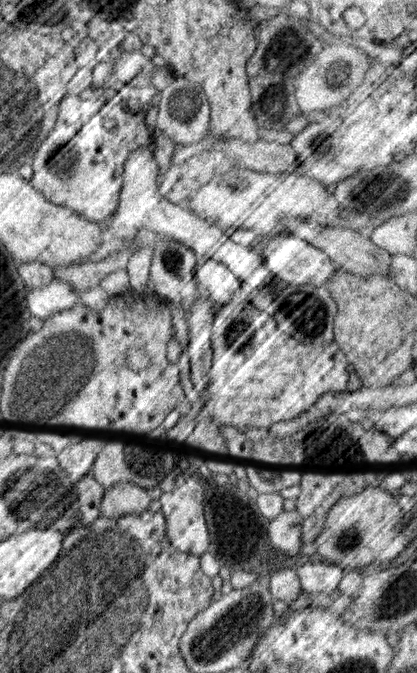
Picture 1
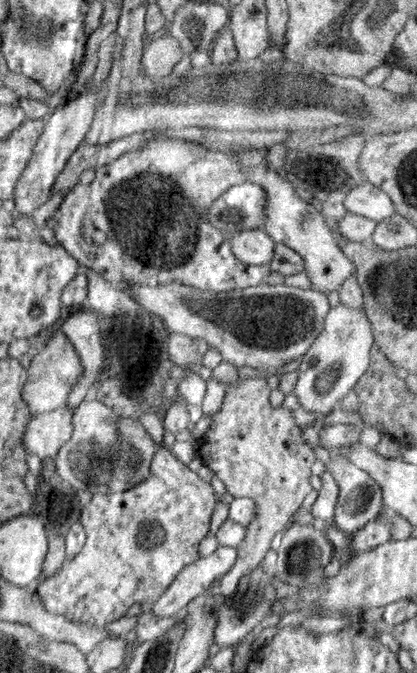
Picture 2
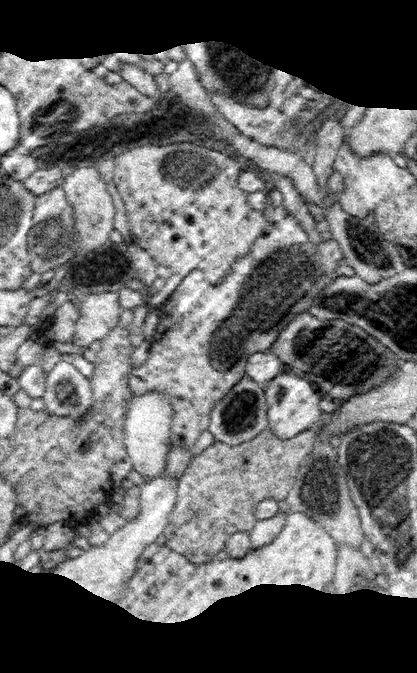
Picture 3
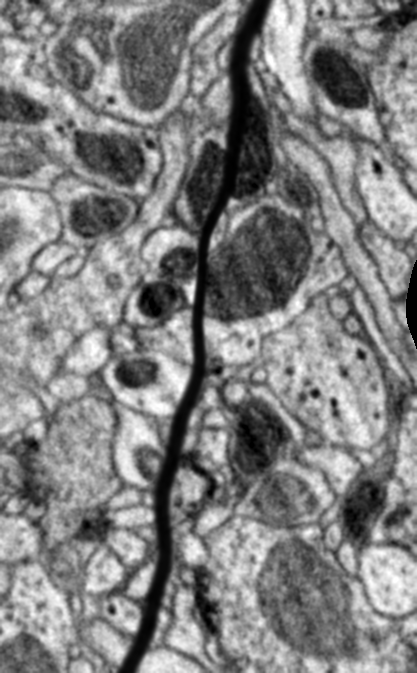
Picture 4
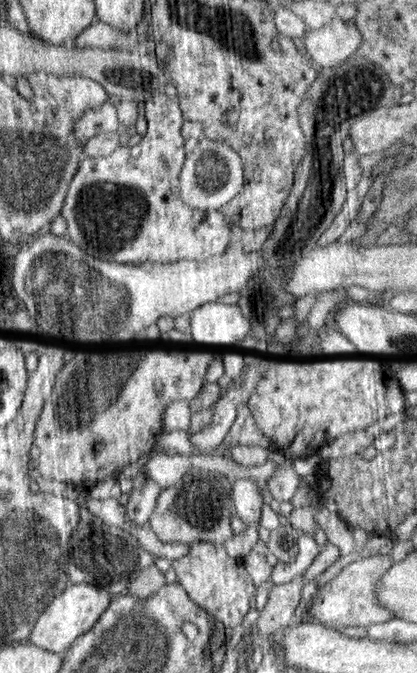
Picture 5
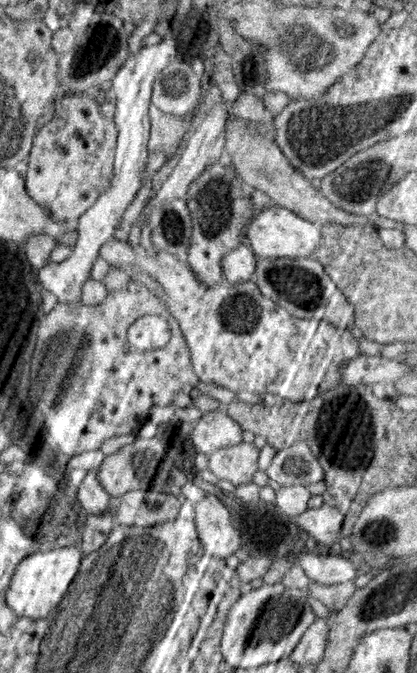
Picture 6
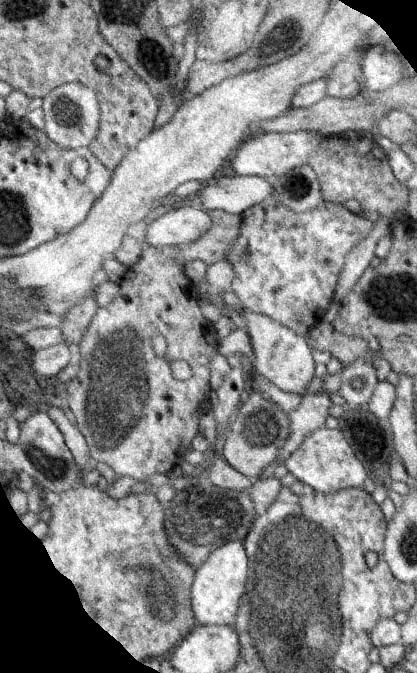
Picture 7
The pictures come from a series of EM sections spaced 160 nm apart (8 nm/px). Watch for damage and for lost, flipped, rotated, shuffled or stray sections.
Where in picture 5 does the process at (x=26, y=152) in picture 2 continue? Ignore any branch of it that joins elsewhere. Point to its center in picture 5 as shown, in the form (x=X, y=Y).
(x=128, y=208)

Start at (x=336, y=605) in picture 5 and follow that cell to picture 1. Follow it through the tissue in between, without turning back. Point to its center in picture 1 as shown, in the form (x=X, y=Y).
(x=364, y=528)

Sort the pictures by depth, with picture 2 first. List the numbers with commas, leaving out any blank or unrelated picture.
2, 4, 3, 6, 1, 7, 5

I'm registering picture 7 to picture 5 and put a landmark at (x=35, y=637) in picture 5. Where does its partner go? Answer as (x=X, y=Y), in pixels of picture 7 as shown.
(x=212, y=614)

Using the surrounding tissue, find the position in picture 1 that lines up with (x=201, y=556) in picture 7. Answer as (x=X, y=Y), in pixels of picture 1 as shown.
(x=30, y=526)

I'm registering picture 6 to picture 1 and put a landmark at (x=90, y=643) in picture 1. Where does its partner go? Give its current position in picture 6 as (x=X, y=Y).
(x=122, y=652)

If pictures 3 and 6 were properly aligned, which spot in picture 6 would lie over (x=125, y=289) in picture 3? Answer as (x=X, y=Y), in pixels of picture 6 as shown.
(x=187, y=419)

